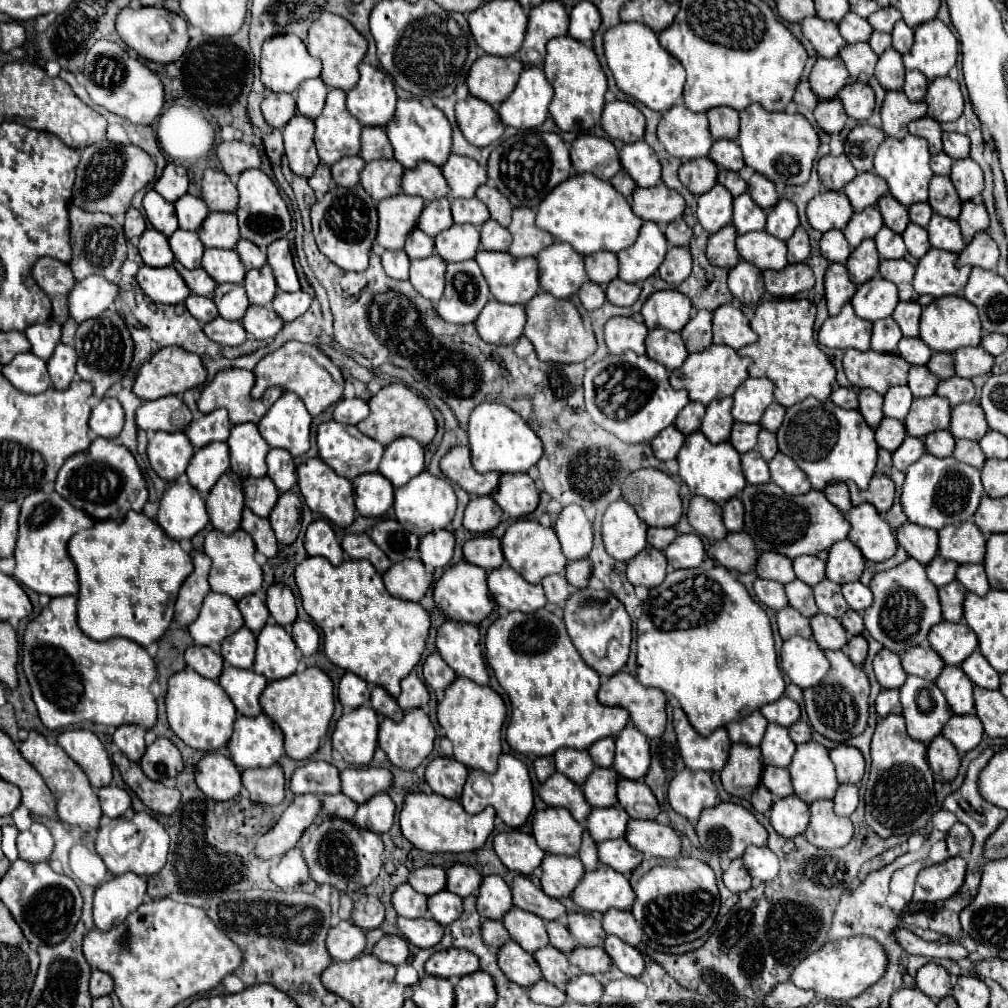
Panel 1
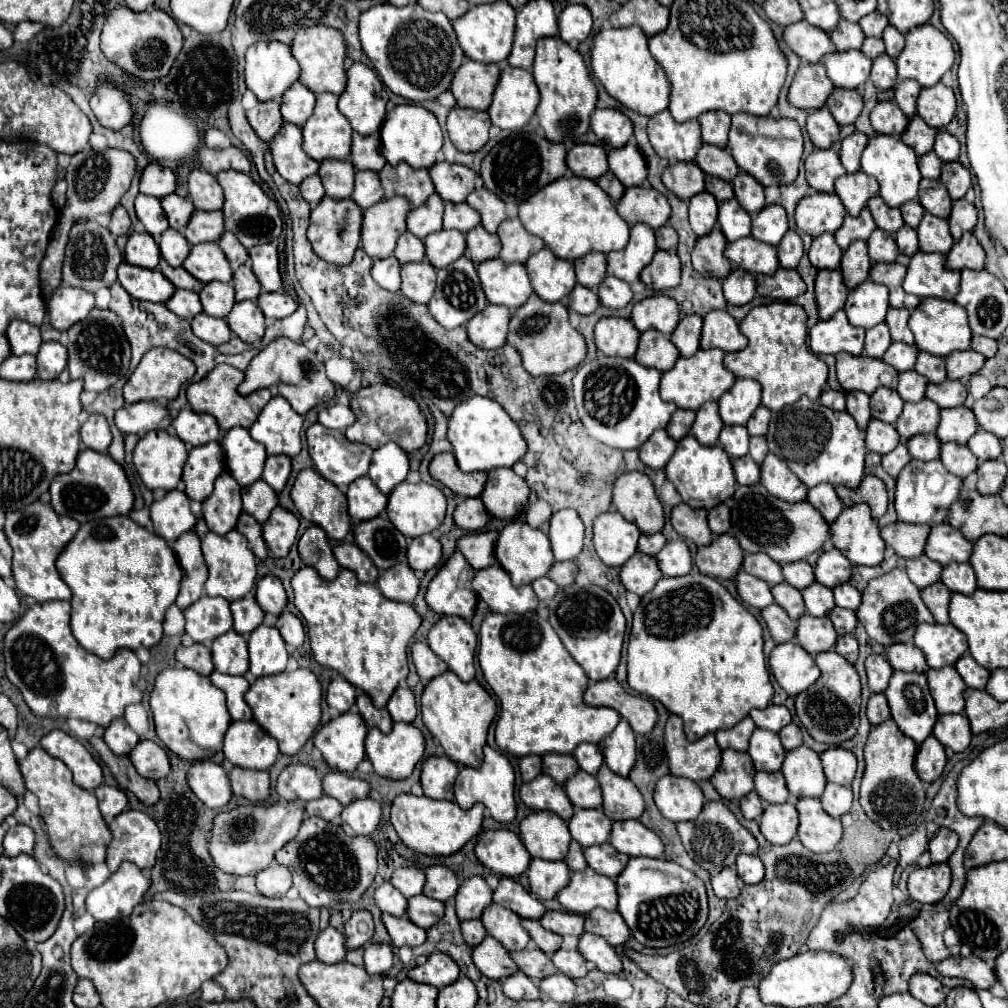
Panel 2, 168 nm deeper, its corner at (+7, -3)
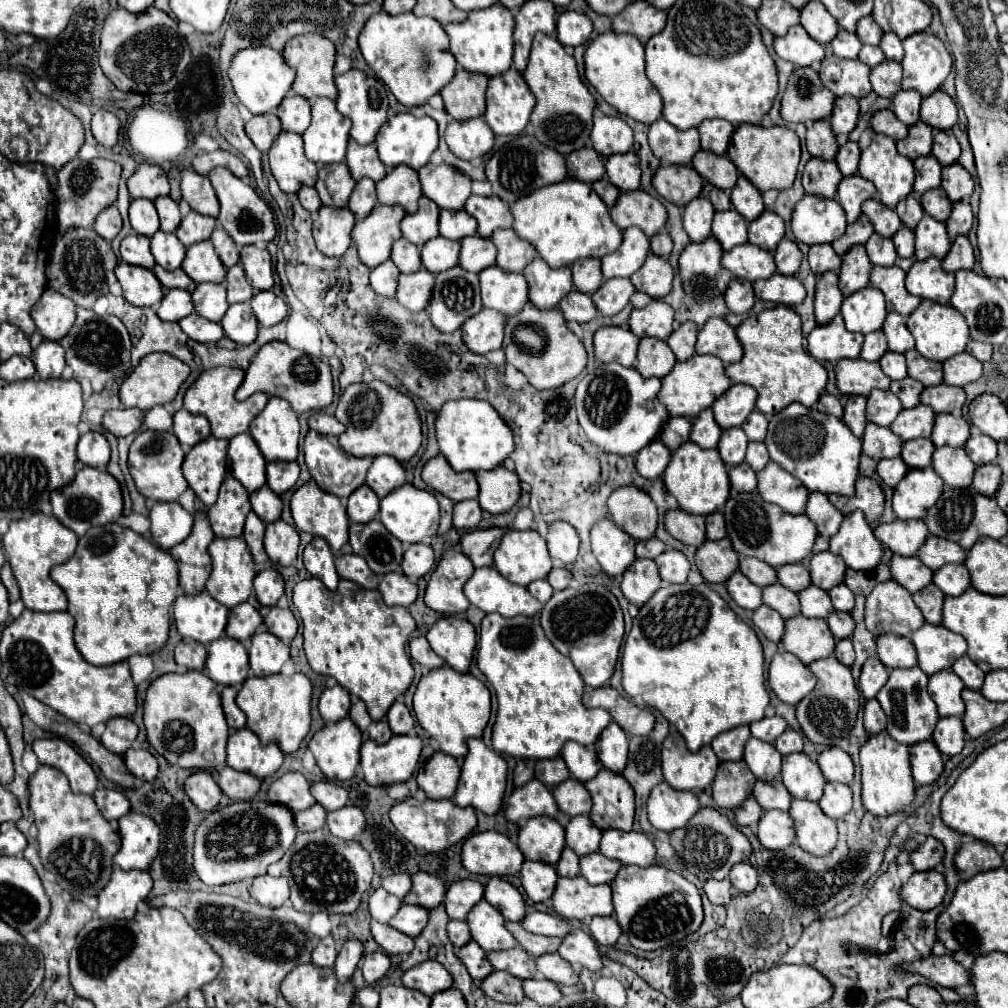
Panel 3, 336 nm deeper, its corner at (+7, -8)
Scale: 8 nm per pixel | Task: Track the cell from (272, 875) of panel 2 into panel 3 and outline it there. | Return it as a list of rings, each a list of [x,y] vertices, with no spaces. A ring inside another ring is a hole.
[[[267,875],[255,877],[249,885],[249,893],[251,899],[255,899],[263,907],[281,907],[283,901],[289,897],[287,881],[283,881],[281,877],[267,877]]]

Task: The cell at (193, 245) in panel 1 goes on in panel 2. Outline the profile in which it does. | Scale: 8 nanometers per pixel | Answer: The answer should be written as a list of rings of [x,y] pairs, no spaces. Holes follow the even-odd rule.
[[[173,228],[165,230],[161,236],[161,256],[171,264],[171,266],[183,266],[185,258],[191,252],[191,244],[185,240],[185,236]]]

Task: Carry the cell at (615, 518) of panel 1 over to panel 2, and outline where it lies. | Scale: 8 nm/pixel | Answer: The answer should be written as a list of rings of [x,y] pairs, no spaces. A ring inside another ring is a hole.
[[[617,510],[599,514],[593,522],[593,544],[607,566],[619,568],[627,562],[637,552],[639,536],[639,528],[627,522]]]

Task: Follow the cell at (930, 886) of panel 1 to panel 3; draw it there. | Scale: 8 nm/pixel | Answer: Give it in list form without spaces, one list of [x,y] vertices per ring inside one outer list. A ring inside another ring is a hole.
[[[923,871],[923,873],[913,873],[907,879],[907,883],[899,891],[899,897],[909,907],[915,907],[919,911],[929,911],[943,901],[945,889],[947,885],[939,871]]]

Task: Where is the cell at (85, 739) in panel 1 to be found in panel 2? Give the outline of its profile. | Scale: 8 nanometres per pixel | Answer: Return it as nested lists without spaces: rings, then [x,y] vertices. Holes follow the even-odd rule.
[[[53,730],[47,736],[41,738],[41,748],[45,748],[51,756],[63,760],[69,770],[73,772],[73,780],[77,786],[85,790],[95,790],[97,786],[103,784],[103,770],[91,756],[91,752],[71,738],[63,730]]]

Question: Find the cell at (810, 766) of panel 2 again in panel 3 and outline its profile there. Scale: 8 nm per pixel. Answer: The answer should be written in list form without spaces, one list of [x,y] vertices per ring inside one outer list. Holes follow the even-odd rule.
[[[791,753],[783,757],[781,779],[789,793],[797,799],[819,801],[823,795],[825,779],[821,769],[805,753]]]

